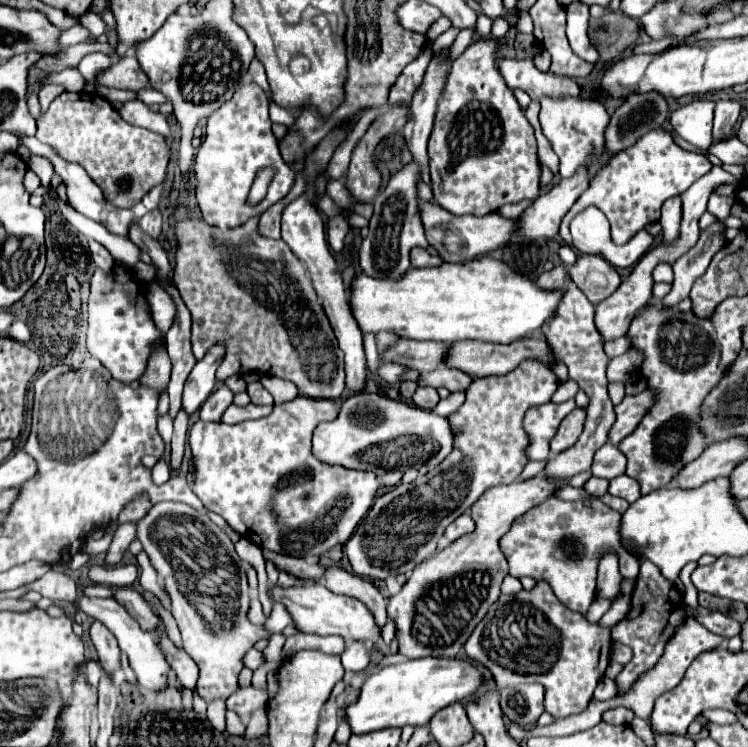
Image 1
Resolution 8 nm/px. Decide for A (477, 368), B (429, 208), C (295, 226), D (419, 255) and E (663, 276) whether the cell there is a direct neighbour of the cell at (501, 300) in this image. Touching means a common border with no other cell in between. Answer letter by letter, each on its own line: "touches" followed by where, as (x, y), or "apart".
A: touches (488, 341)
B: touches (467, 261)
C: touches (352, 314)
D: touches (426, 266)
E: apart

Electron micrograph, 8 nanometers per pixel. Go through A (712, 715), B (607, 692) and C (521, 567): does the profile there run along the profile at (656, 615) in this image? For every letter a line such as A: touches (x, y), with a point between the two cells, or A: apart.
A: apart
B: touches (617, 685)
C: touches (639, 569)

